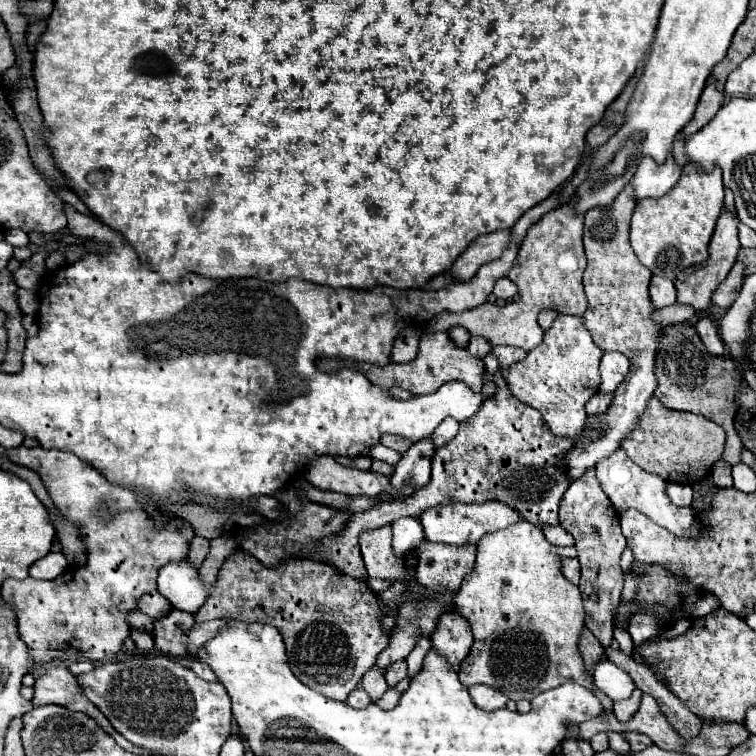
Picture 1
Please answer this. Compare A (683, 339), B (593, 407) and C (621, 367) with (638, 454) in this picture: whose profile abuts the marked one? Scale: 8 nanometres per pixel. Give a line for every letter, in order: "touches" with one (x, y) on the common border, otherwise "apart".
A: touches (699, 415)
B: apart
C: apart

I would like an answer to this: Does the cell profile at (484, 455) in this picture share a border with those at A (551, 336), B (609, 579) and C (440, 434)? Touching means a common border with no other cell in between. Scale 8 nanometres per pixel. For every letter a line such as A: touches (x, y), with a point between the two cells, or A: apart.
A: touches (535, 409)
B: touches (560, 502)
C: touches (450, 439)

